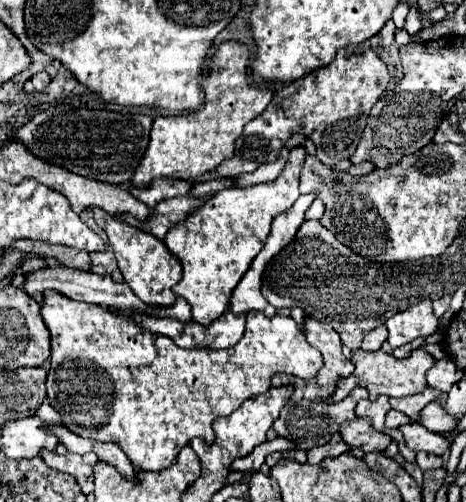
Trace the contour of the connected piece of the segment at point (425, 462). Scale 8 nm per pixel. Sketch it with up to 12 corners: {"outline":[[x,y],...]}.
{"outline":[[417,452],[417,466],[425,472],[441,468],[441,458]]}

